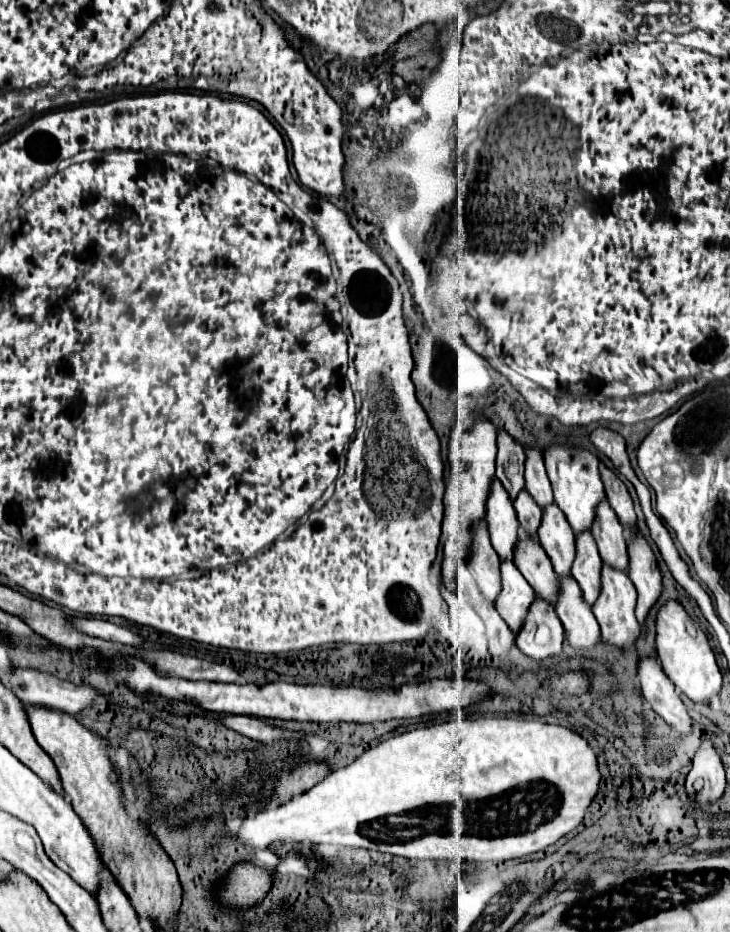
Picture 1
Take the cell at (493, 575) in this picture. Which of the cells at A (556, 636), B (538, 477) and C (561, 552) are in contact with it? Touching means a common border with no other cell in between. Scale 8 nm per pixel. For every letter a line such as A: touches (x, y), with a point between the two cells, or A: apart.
A: apart
B: apart
C: apart

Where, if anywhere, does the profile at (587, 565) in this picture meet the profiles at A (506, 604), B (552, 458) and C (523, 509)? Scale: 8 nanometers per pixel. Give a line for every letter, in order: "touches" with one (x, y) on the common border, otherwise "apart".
A: apart
B: touches (583, 531)
C: apart

